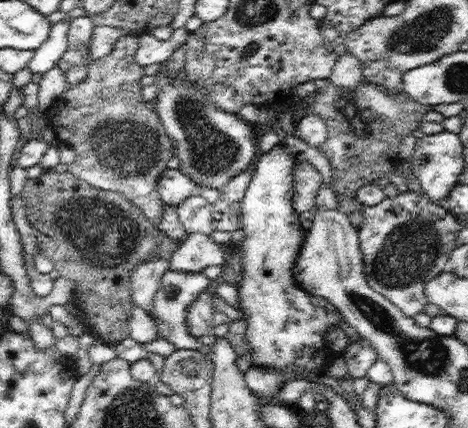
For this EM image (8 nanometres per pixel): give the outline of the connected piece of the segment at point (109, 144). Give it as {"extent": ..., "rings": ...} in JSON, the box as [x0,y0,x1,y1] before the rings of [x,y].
{"extent":[44,35,174,229],"rings":[[[124,35],[116,39],[112,51],[106,57],[90,61],[86,79],[72,87],[66,85],[62,95],[44,111],[44,123],[58,139],[58,147],[74,151],[74,161],[68,165],[68,171],[64,173],[66,177],[74,179],[78,185],[90,185],[100,191],[124,195],[124,199],[128,199],[134,207],[138,207],[144,213],[144,217],[150,225],[154,225],[154,229],[160,229],[164,203],[160,201],[156,185],[162,173],[168,169],[166,163],[174,157],[174,143],[170,141],[156,113],[158,97],[152,101],[142,99],[144,87],[140,87],[140,79],[144,77],[144,69],[134,59],[138,51],[138,41],[138,35]]]}

